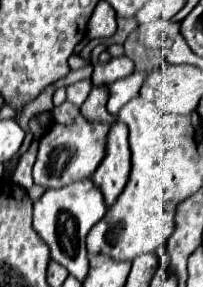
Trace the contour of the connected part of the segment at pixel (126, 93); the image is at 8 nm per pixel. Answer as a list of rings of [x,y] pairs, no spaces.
[[[132,76],[118,80],[114,84],[110,84],[110,100],[108,100],[108,112],[110,114],[118,114],[120,108],[124,104],[128,104],[132,98],[136,98],[136,94],[140,92],[144,80],[132,80]]]

